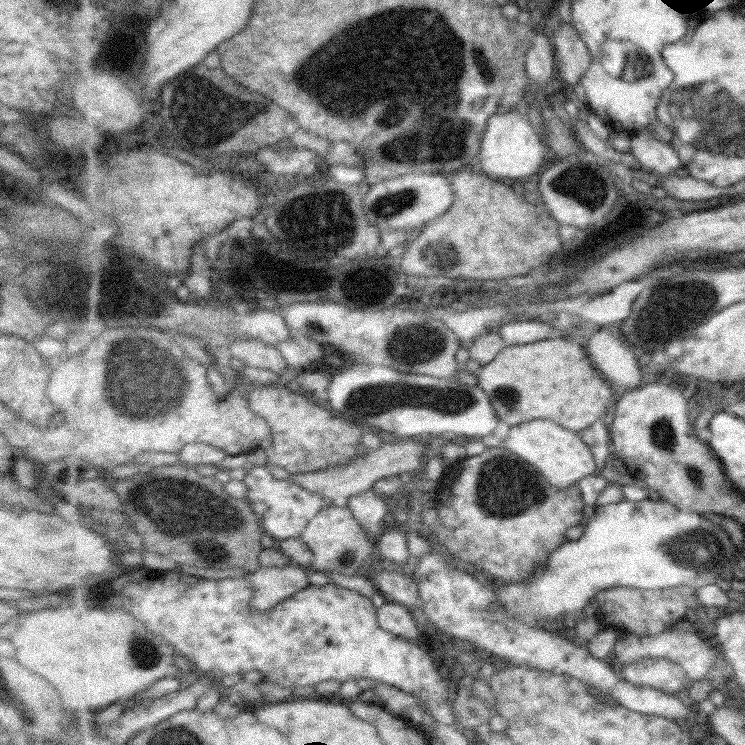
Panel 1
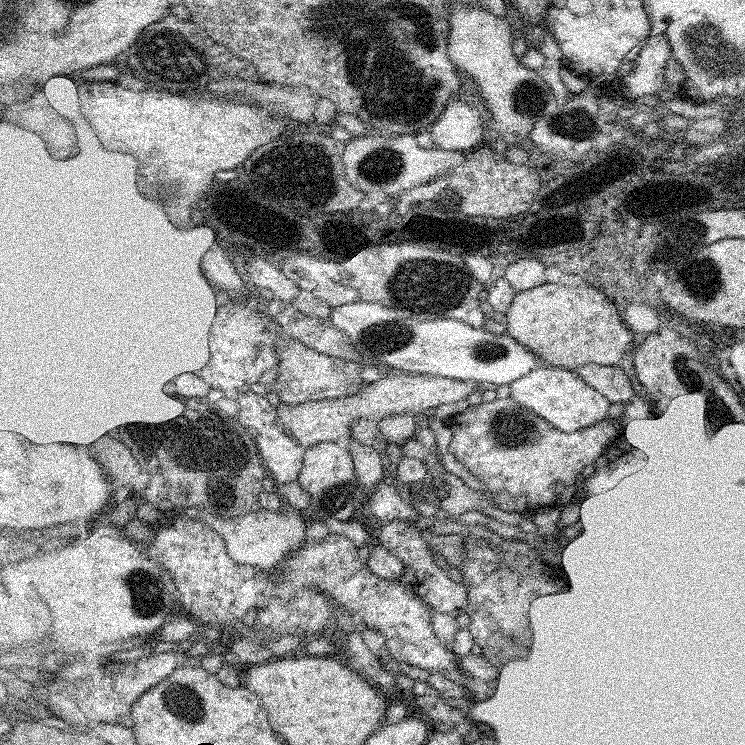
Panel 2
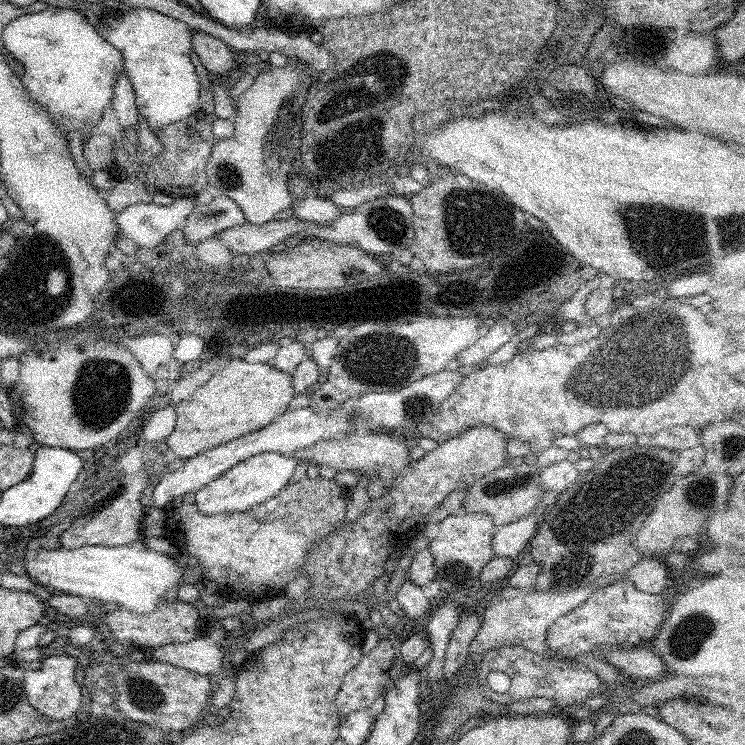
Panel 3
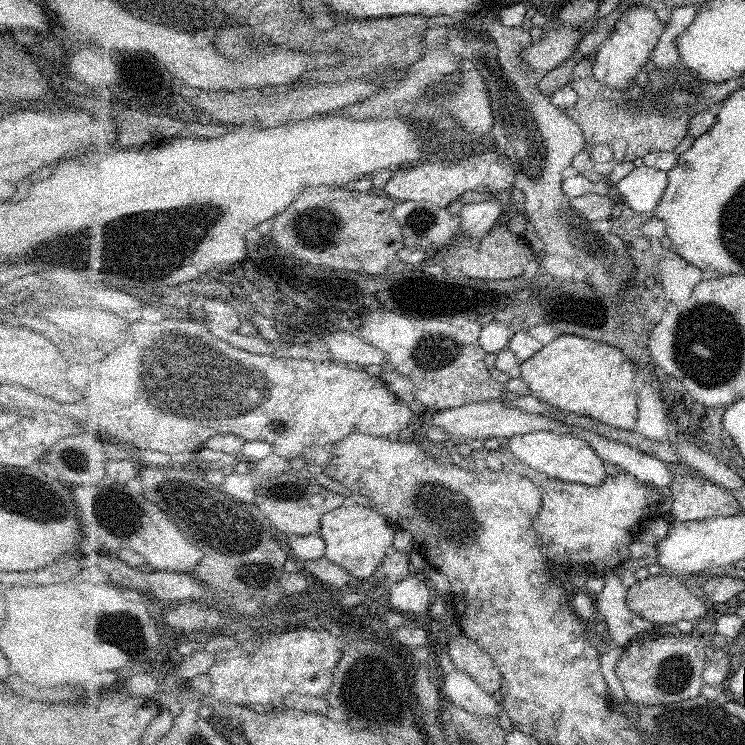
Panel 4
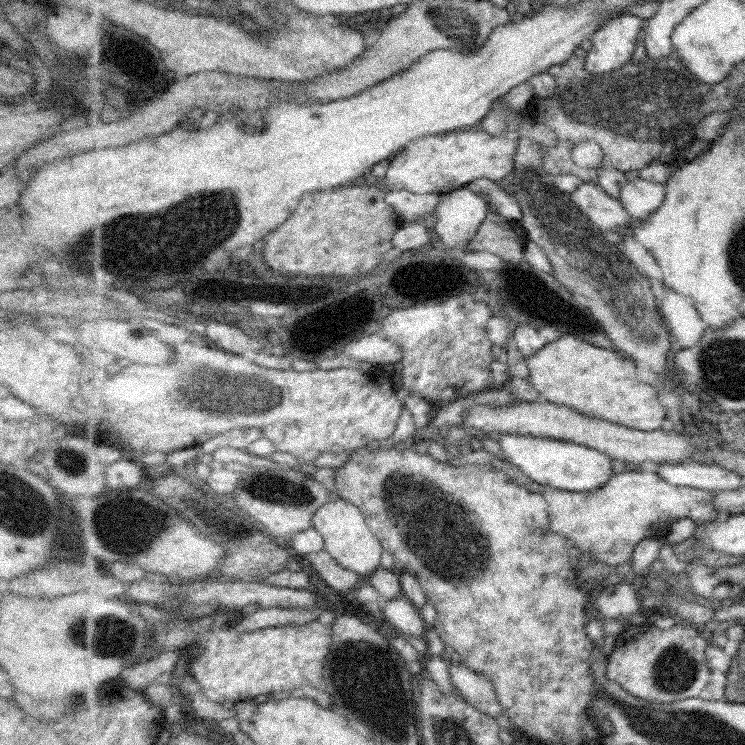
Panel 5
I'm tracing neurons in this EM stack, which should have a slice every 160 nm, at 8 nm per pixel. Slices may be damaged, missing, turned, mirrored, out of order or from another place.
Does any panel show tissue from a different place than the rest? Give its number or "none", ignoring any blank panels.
none

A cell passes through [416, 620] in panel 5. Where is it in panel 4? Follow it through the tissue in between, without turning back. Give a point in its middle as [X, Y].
[413, 595]

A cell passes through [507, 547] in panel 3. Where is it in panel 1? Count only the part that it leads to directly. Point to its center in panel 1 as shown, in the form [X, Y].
[292, 508]

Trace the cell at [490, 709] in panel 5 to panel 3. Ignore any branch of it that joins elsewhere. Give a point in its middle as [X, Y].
[359, 688]

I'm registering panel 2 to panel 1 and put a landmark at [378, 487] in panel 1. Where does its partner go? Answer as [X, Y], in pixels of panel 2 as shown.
[372, 427]

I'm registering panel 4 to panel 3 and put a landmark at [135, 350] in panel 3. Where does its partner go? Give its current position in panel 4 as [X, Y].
[668, 299]

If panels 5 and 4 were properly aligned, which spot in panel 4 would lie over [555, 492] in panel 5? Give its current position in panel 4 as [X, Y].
[555, 485]

